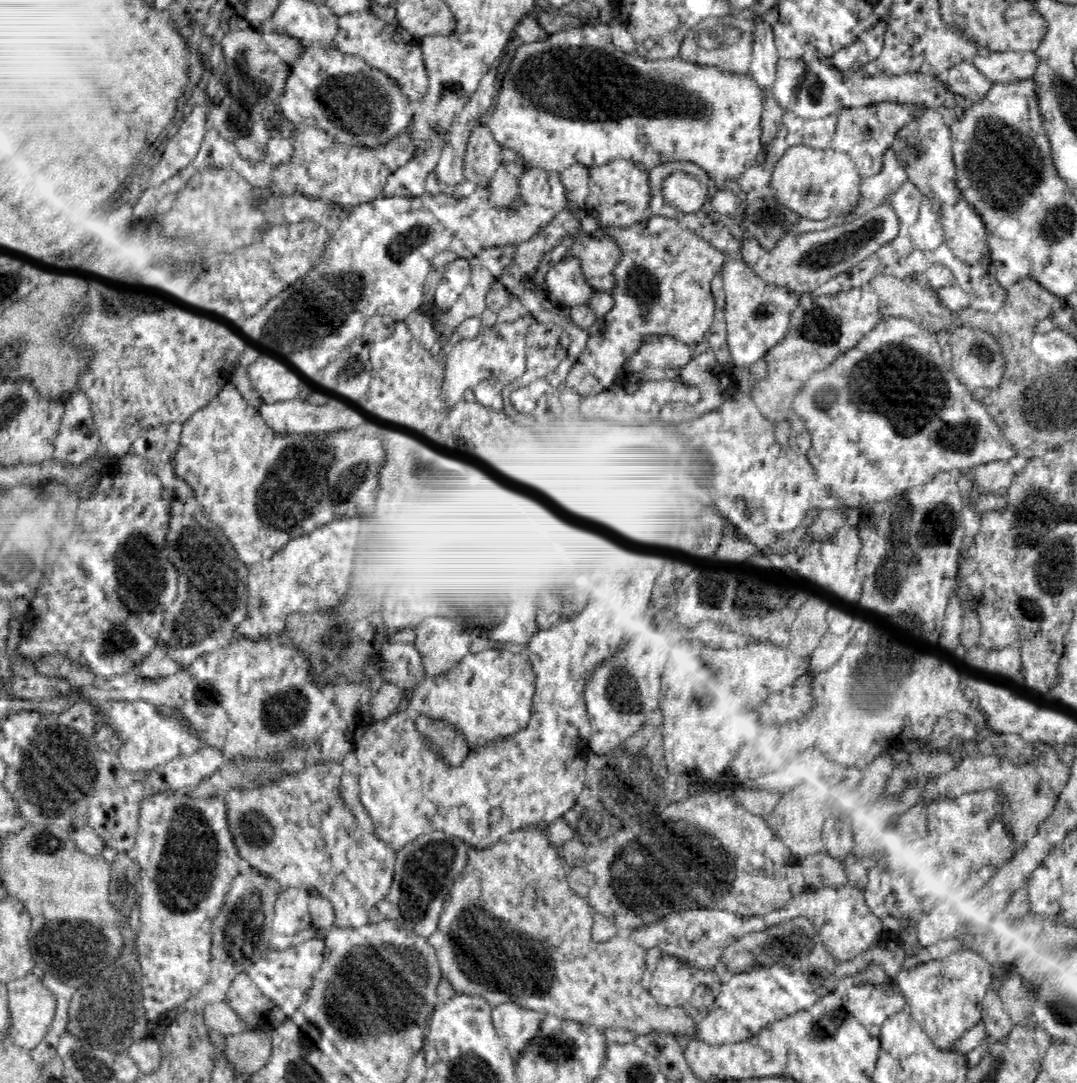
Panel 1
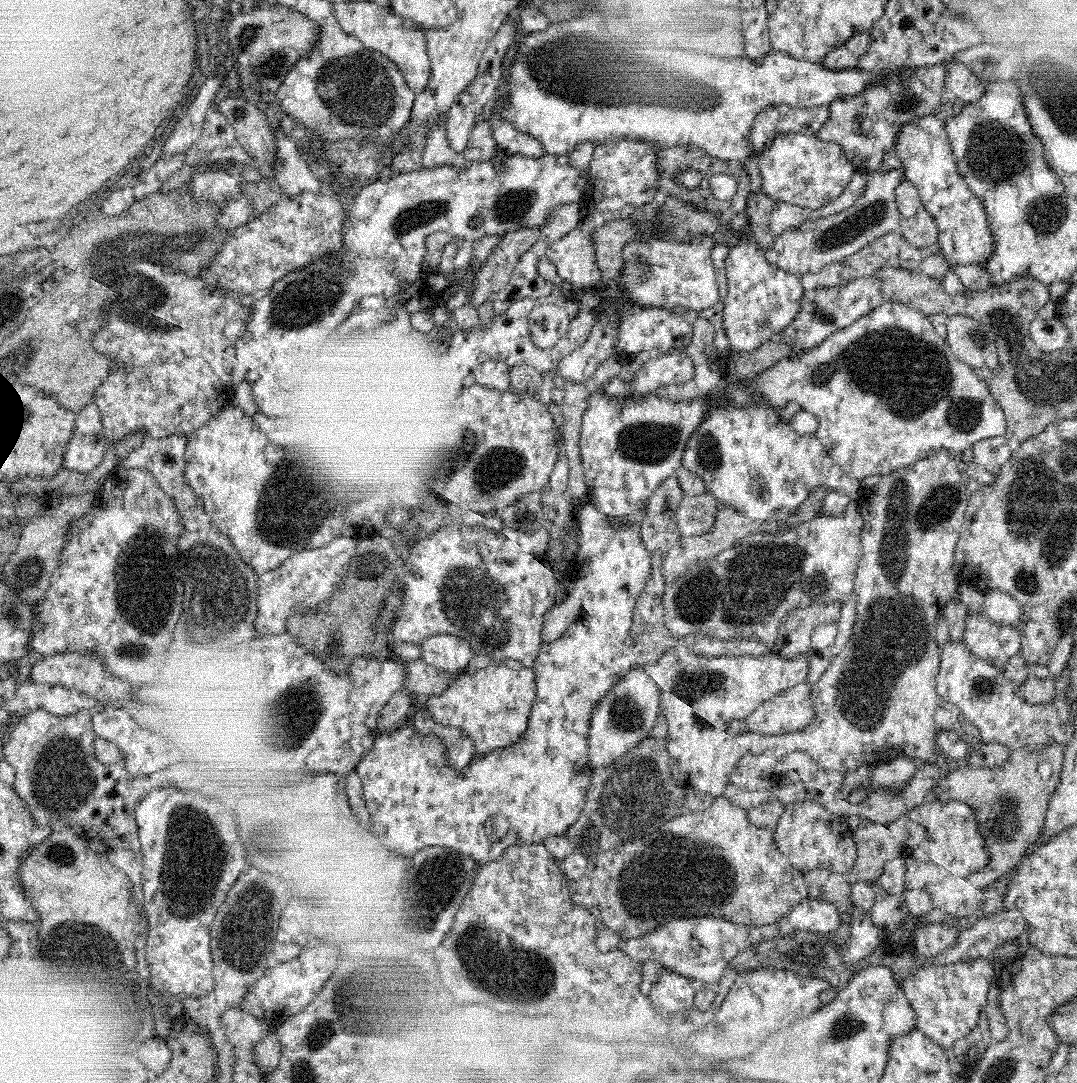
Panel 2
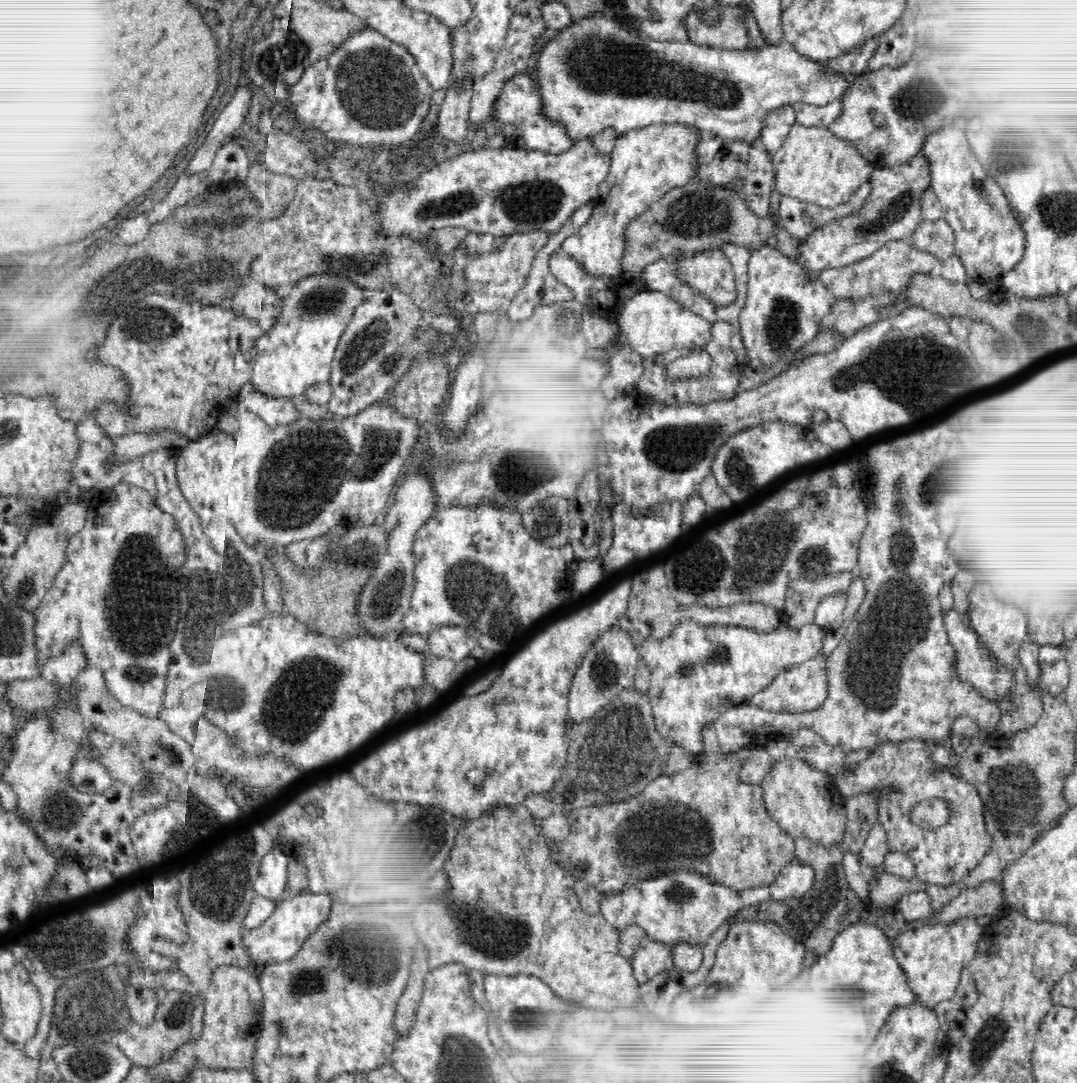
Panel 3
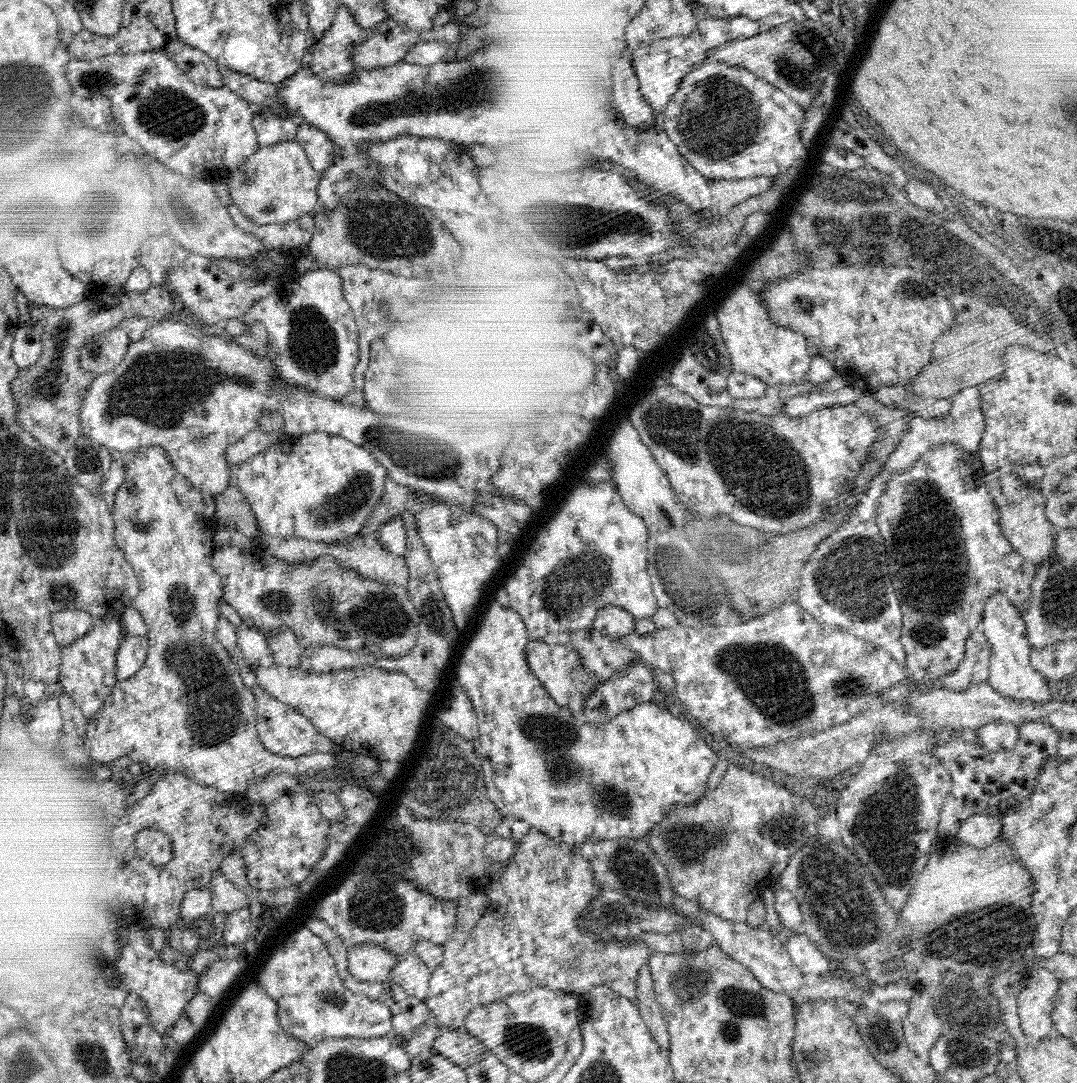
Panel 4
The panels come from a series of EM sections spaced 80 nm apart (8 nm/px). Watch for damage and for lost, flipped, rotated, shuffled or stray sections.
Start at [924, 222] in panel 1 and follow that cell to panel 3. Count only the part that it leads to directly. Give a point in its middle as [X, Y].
[938, 237]

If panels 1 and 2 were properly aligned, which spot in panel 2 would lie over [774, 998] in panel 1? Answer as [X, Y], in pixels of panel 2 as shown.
[776, 1009]

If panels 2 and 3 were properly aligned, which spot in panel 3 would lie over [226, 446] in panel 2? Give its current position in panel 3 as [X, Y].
[217, 465]

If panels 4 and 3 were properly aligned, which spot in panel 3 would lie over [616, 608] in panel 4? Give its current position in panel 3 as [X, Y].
[452, 623]

